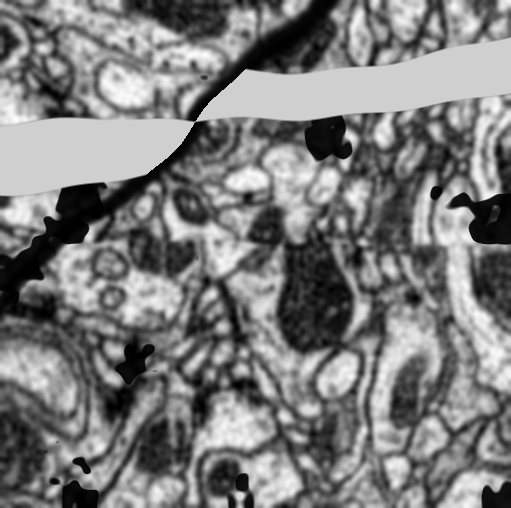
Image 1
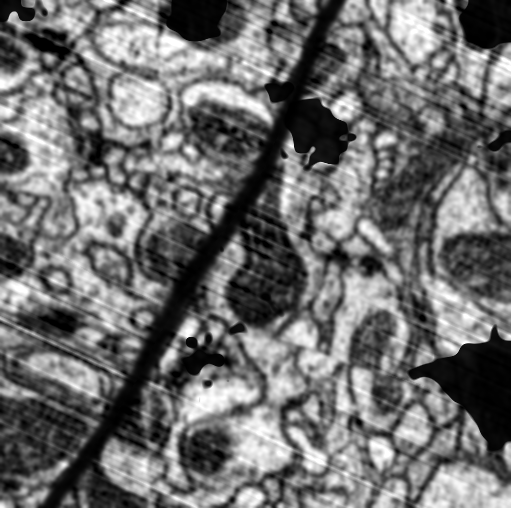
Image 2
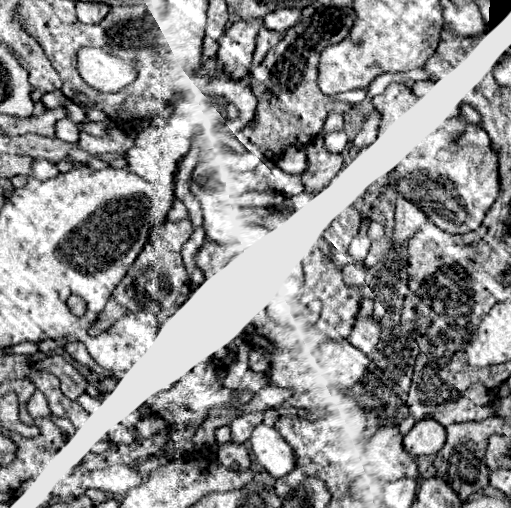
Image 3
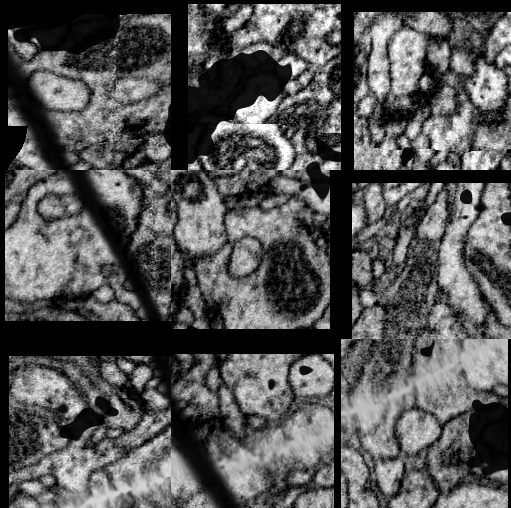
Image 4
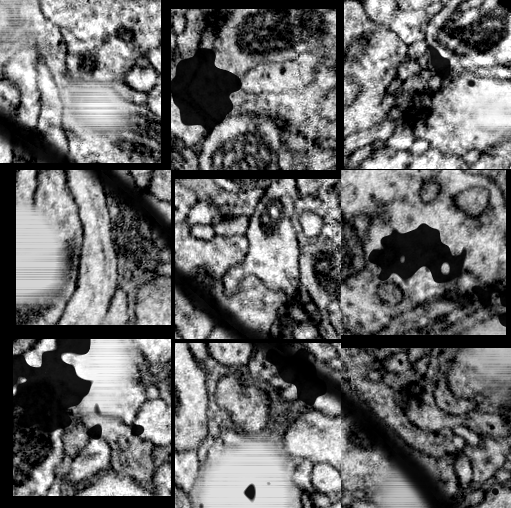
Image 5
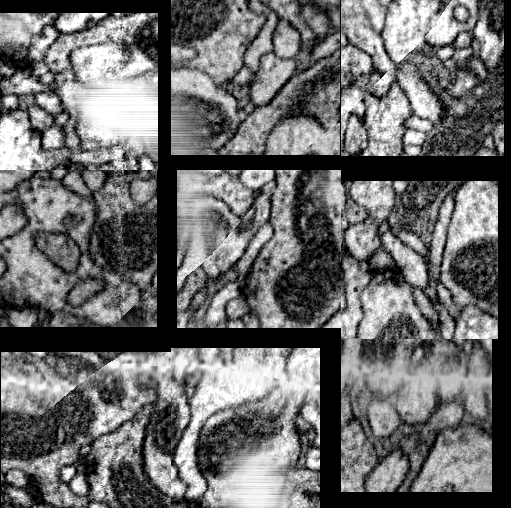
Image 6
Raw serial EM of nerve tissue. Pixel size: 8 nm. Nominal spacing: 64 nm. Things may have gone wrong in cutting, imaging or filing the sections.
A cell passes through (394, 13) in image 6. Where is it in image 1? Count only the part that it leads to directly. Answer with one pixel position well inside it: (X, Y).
(407, 5)

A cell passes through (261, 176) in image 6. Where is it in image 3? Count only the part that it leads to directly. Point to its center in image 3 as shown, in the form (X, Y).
(294, 162)

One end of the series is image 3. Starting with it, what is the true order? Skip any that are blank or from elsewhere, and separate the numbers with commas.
3, 4, 5, 1, 2, 6

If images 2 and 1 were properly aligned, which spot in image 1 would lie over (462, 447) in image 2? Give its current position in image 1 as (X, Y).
(478, 451)

